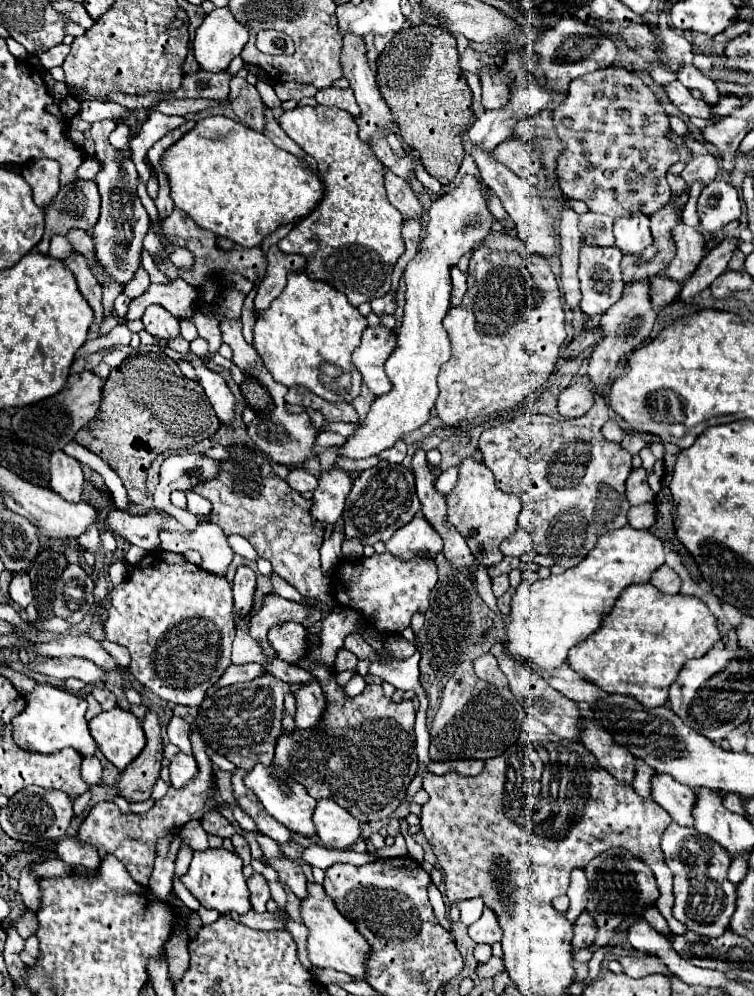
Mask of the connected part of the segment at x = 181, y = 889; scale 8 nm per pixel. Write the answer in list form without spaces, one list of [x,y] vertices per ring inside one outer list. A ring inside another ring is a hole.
[[[178,878],[173,880],[173,891],[175,895],[192,911],[197,911],[201,904],[199,901],[185,888]]]

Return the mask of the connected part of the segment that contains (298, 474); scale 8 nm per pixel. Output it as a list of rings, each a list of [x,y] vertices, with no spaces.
[[[292,468],[286,482],[298,492],[308,492],[308,490],[314,490],[318,486],[318,478],[302,468]]]

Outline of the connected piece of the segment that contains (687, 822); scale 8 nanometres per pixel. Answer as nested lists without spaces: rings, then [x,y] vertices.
[[[654,774],[650,778],[652,784],[652,798],[672,814],[672,818],[680,826],[692,826],[692,816],[690,810],[694,806],[696,792],[674,780],[670,774]]]

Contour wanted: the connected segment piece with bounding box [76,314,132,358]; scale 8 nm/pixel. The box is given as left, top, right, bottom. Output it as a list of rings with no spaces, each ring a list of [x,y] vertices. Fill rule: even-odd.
[[[130,314],[124,316],[124,324],[116,324],[108,334],[98,336],[96,340],[88,340],[88,342],[78,350],[76,358],[82,356],[84,352],[86,352],[86,354],[92,354],[92,352],[98,352],[98,350],[110,350],[110,348],[120,348],[120,346],[130,344],[132,332],[130,332],[130,328],[128,328],[128,322],[132,322],[132,316],[130,316]]]

